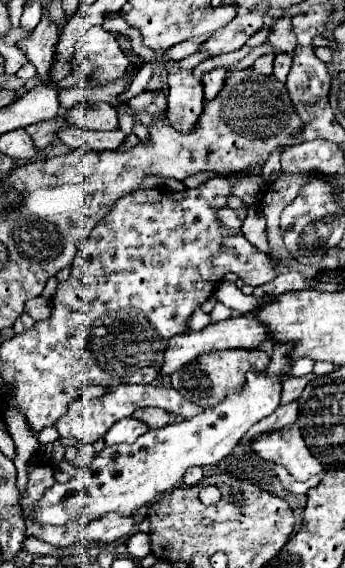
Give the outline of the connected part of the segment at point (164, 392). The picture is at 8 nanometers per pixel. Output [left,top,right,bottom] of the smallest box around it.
[54,384,204,444]

